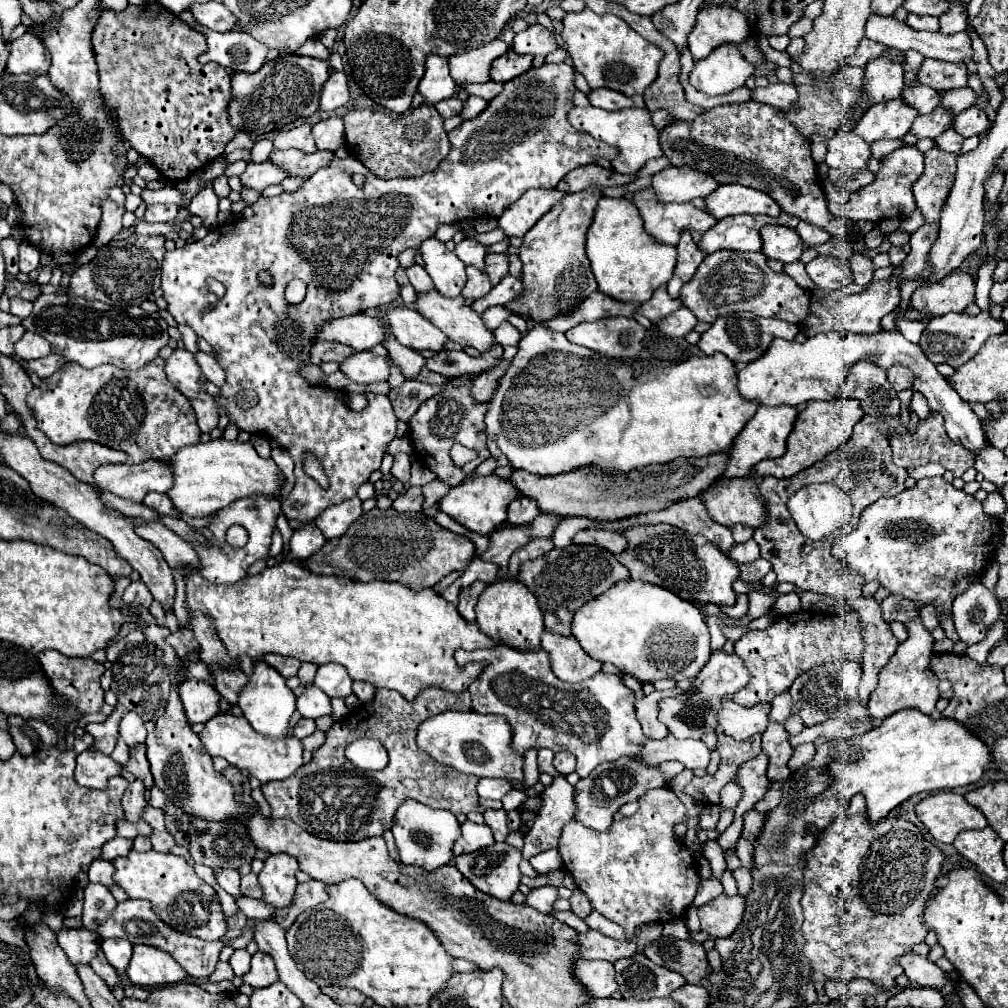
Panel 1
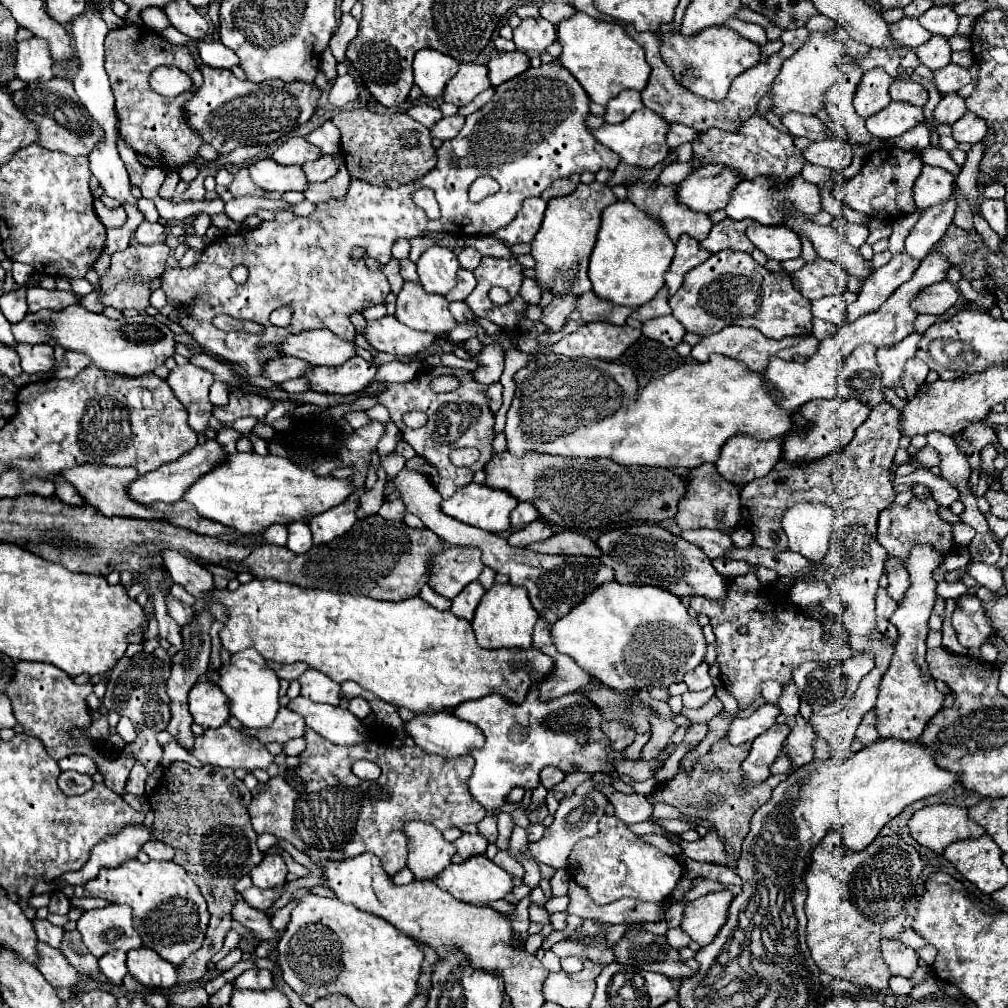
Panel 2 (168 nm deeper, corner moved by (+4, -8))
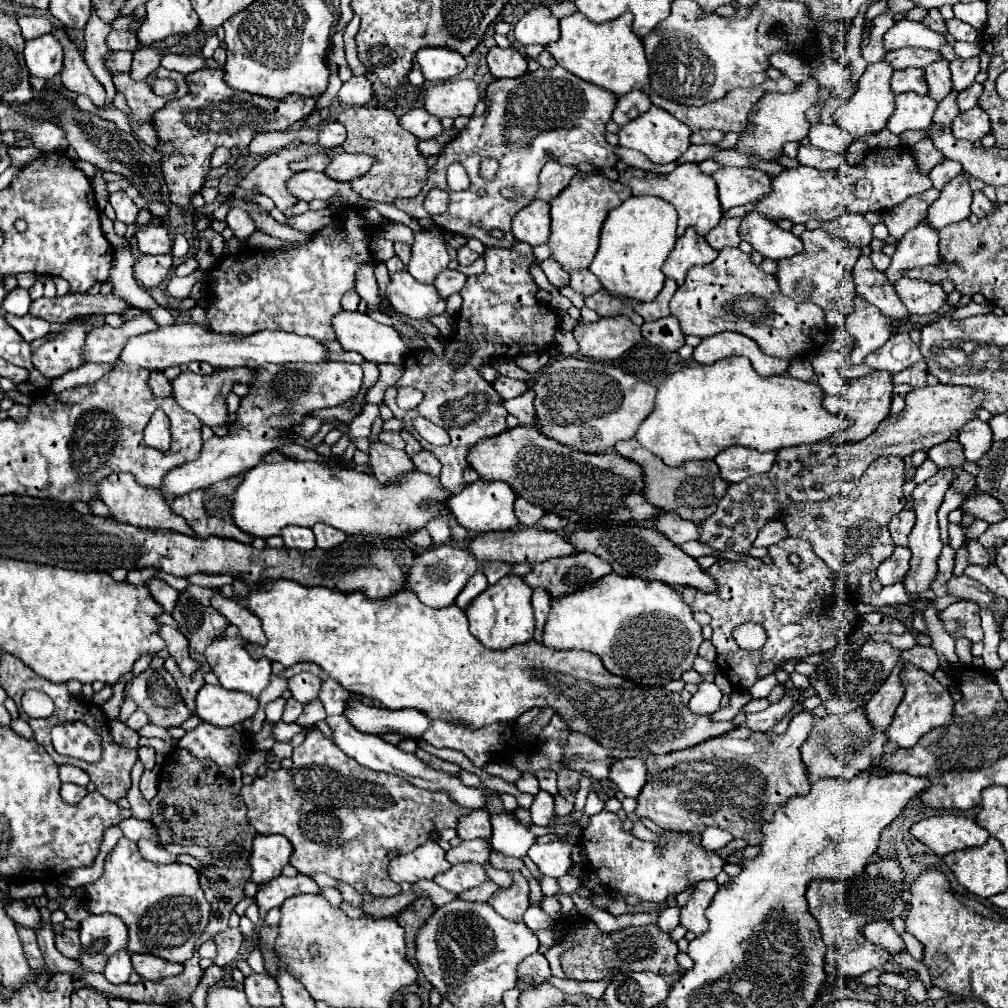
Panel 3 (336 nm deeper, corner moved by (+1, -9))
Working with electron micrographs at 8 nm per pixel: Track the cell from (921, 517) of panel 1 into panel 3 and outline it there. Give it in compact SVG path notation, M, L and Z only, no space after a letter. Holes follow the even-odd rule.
M903 510L897 516L893 516L889 522L889 532L891 532L893 544L907 546L907 536L913 526L915 526L915 512L913 510Z

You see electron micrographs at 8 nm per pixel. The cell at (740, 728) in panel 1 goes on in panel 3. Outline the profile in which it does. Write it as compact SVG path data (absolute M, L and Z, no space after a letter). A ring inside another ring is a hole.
M783 696L777 704L771 704L767 710L757 712L757 714L747 714L745 726L753 732L769 732L791 710L793 704L795 700L791 696Z

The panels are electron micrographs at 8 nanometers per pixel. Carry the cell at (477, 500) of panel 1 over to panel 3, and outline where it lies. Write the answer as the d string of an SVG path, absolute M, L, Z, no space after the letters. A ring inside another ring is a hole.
M477 480L473 484L467 484L463 492L451 496L447 500L447 508L453 512L457 522L467 528L469 532L491 532L491 530L511 530L517 526L517 518L513 514L513 502L515 492L509 488L507 482L487 482Z

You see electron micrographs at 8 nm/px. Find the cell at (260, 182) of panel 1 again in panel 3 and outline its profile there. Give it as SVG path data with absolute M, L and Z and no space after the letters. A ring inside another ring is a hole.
M307 170L307 172L295 172L289 180L287 180L287 190L297 196L299 200L327 200L331 196L335 196L337 192L341 192L343 198L347 198L347 206L363 206L359 194L355 194L349 186L349 182L337 182L331 180L329 176L325 176L323 172L315 172L315 170Z

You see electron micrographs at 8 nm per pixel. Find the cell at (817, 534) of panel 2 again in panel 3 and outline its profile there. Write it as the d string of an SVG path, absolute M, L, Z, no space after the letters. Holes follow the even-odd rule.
M783 538L779 544L769 546L769 556L773 560L769 566L761 564L757 558L747 558L743 562L715 562L707 570L719 584L719 592L715 594L707 594L697 588L683 590L683 600L693 610L701 610L711 616L711 642L717 648L719 670L727 674L737 690L749 690L757 682L757 668L763 662L775 662L781 666L791 658L803 660L805 656L835 648L839 640L852 634L859 620L854 610L855 597L850 595L846 581L839 579L837 586L831 582L831 570L819 556L815 556L807 540ZM789 554L797 554L801 564L793 566L789 562ZM749 620L765 624L769 636L767 644L755 652L741 650L731 636L735 626Z

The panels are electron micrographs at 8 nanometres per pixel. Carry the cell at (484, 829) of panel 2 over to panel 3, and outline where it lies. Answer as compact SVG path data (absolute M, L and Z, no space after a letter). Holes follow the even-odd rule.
M475 810L469 816L463 816L457 826L457 834L461 840L475 840L475 838L491 838L491 816L485 810Z

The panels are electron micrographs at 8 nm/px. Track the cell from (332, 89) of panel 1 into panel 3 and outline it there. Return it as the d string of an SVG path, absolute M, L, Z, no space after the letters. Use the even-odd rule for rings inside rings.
M353 76L339 90L339 100L345 106L363 106L373 98L371 82L365 76Z

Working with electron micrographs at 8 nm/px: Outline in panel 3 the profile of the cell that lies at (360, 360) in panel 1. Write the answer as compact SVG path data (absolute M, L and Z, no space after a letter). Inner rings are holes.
M323 362L323 364L265 364L257 368L259 378L249 386L249 394L241 400L239 416L229 426L229 434L219 438L213 436L211 440L203 442L201 454L197 460L189 460L187 464L173 468L163 478L159 492L165 500L179 498L187 492L209 488L215 482L233 478L247 468L259 464L263 454L277 450L291 438L285 436L287 430L293 430L293 424L301 422L309 412L337 406L361 390L363 384L363 370L361 364L353 362Z

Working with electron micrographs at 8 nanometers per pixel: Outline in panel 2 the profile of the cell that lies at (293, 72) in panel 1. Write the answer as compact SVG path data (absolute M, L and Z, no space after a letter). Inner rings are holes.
M202 65L202 87L184 103L182 113L188 127L210 143L220 155L230 153L240 145L270 145L286 133L304 125L316 111L322 91L310 83L248 83L234 77L230 69L212 69Z

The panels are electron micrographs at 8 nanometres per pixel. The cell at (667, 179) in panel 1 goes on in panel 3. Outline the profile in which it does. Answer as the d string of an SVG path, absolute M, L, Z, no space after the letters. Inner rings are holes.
M719 168L713 172L723 210L745 206L771 190L771 176L755 168Z

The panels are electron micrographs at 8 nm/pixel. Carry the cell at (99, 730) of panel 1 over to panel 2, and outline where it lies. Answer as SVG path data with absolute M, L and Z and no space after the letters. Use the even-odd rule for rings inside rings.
M84 755L64 757L60 761L60 769L62 771L78 771L78 773L86 773L86 775L94 775L96 773L96 765L92 763L92 759L86 759Z

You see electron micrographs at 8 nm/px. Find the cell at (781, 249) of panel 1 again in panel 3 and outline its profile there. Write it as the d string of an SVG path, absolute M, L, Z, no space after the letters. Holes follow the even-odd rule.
M759 212L745 214L739 226L739 236L765 258L781 260L803 252L803 242L793 232L783 230L777 224L765 220Z

